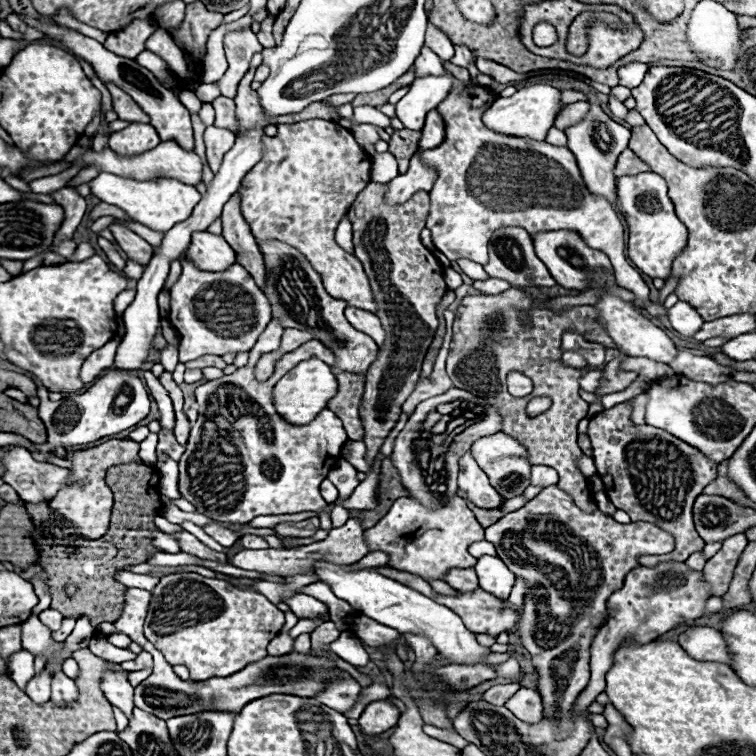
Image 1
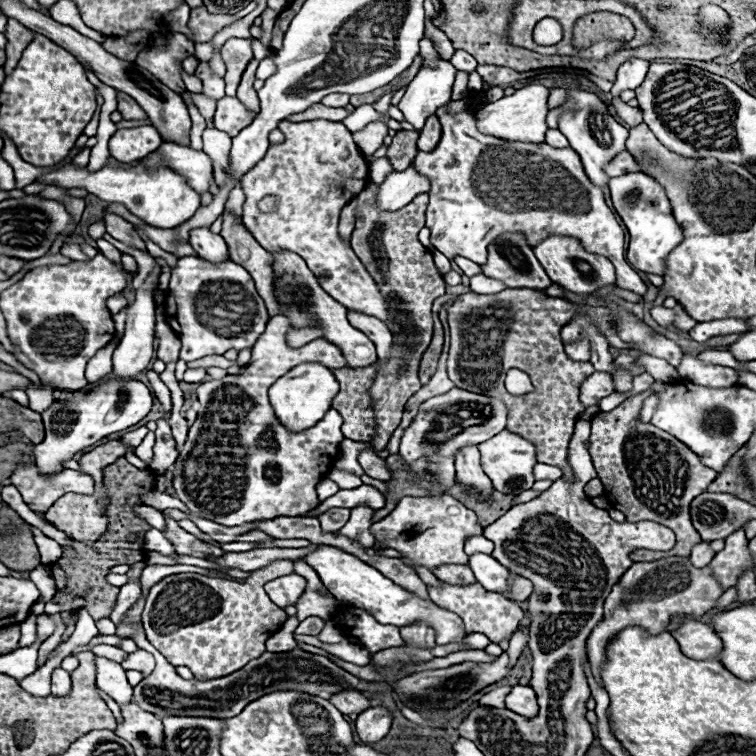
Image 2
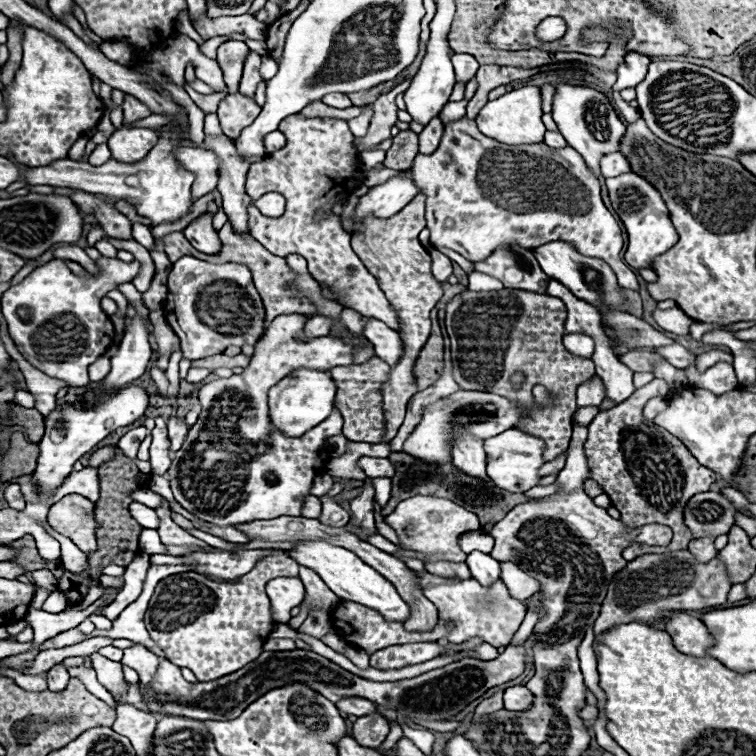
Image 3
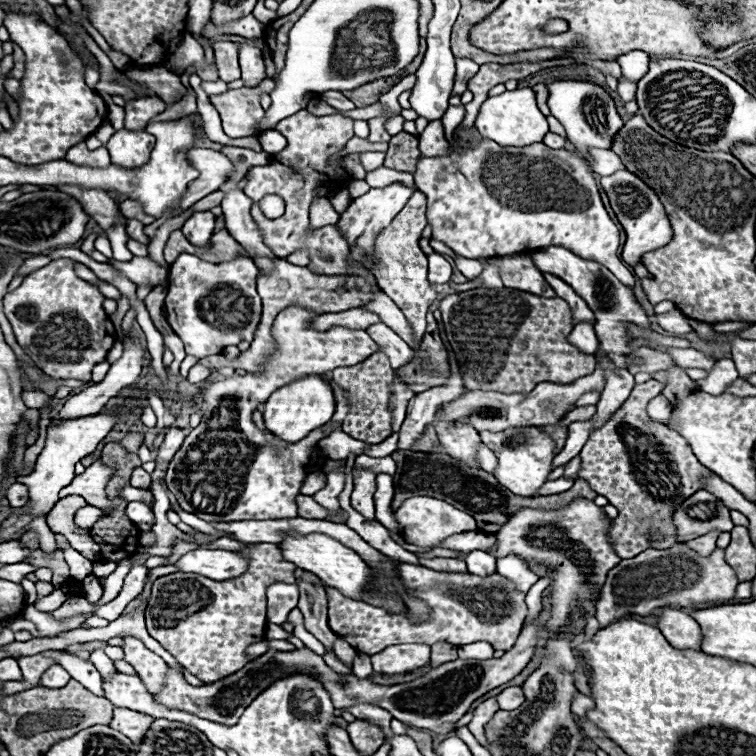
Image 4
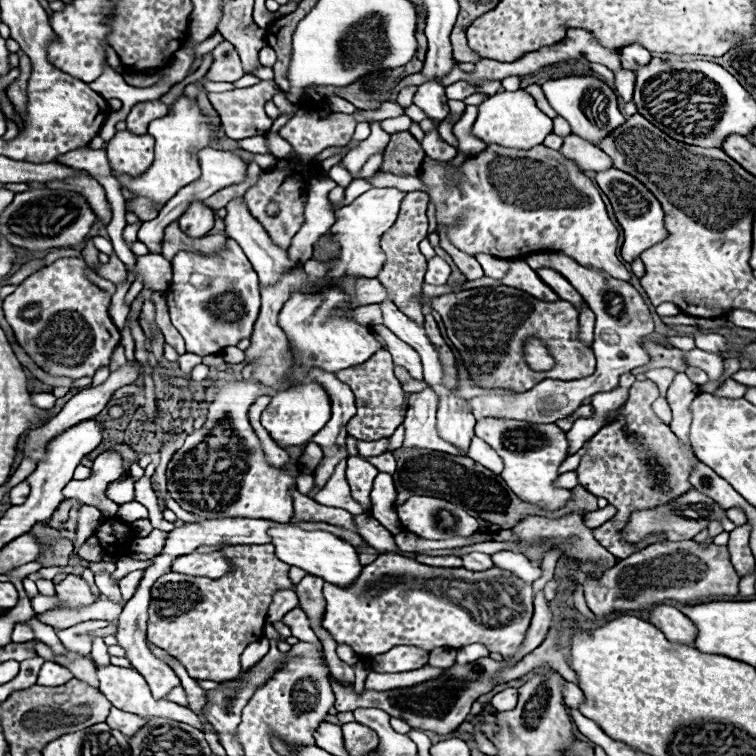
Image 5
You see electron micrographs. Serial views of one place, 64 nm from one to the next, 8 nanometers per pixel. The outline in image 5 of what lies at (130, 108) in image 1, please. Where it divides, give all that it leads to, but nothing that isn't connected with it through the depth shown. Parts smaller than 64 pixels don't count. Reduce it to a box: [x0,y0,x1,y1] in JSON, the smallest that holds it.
[126,100,169,134]

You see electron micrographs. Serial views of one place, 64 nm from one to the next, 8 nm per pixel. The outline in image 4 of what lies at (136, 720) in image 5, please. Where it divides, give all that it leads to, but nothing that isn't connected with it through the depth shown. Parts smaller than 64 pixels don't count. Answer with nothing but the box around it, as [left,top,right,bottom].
[110,708,154,744]

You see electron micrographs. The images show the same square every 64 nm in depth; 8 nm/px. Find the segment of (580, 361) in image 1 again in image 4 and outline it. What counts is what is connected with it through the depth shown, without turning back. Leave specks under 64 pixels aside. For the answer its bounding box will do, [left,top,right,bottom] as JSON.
[568,322,598,354]

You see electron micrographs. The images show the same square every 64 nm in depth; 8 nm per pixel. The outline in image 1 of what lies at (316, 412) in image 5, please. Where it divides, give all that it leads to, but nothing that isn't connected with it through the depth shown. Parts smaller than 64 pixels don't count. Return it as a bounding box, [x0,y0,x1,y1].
[272,358,338,424]

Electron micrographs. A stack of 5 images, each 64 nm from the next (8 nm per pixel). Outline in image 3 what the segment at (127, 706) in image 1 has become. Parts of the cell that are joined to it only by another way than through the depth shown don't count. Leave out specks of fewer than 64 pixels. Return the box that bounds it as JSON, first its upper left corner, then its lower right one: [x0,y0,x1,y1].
[92,652,124,694]

